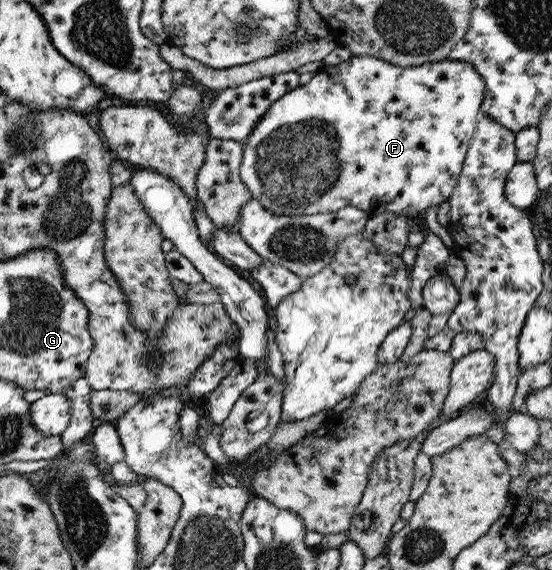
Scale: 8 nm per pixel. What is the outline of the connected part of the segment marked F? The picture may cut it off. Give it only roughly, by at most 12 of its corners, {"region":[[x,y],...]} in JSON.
{"region":[[351,55],[268,105],[241,183],[275,215],[449,198],[471,63]]}

